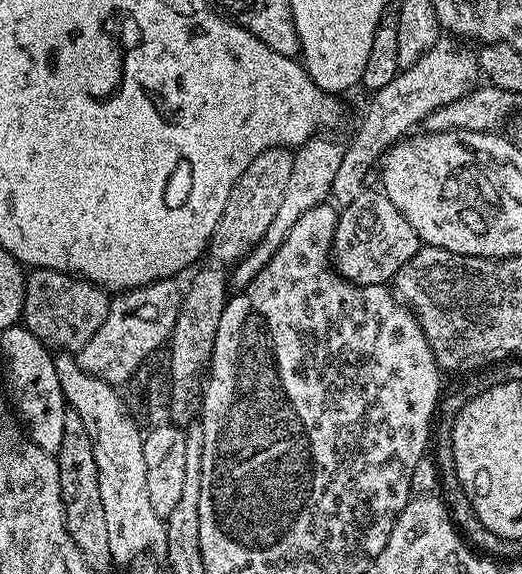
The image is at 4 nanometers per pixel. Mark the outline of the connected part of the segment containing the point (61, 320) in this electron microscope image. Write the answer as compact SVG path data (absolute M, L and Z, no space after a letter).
M36 268L26 277L21 323L32 330L32 334L36 334L46 348L76 354L88 346L92 334L96 334L104 318L108 318L110 302L107 289L98 287L90 280L51 268Z

